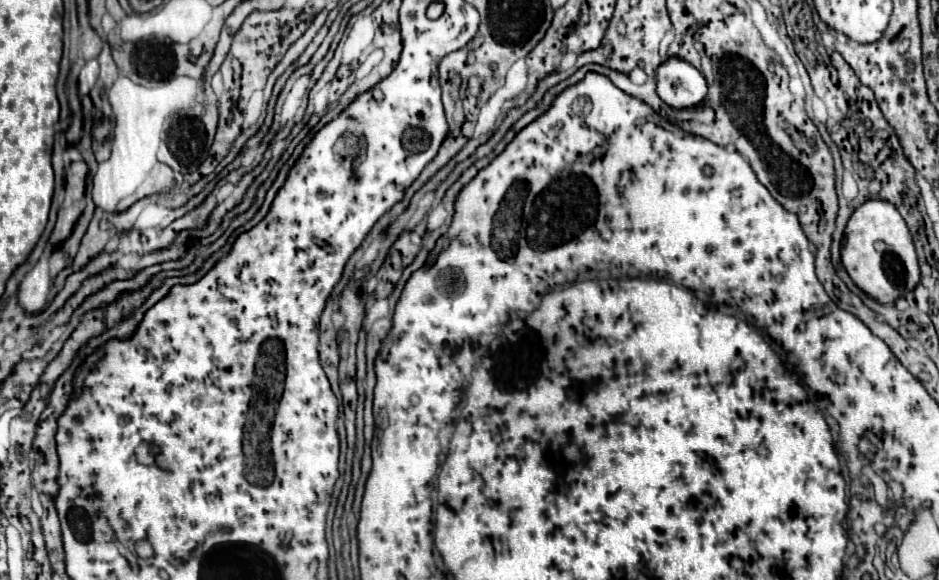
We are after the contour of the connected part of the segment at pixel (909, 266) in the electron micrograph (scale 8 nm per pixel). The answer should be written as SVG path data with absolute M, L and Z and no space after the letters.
M868 200L850 216L842 240L842 264L852 282L880 304L896 302L920 282L920 268L908 226L900 212L884 200Z

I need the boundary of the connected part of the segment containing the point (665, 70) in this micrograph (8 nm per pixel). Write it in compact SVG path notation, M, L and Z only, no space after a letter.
M668 58L656 70L656 91L666 104L676 109L700 104L708 93L703 74L692 64L678 58Z

